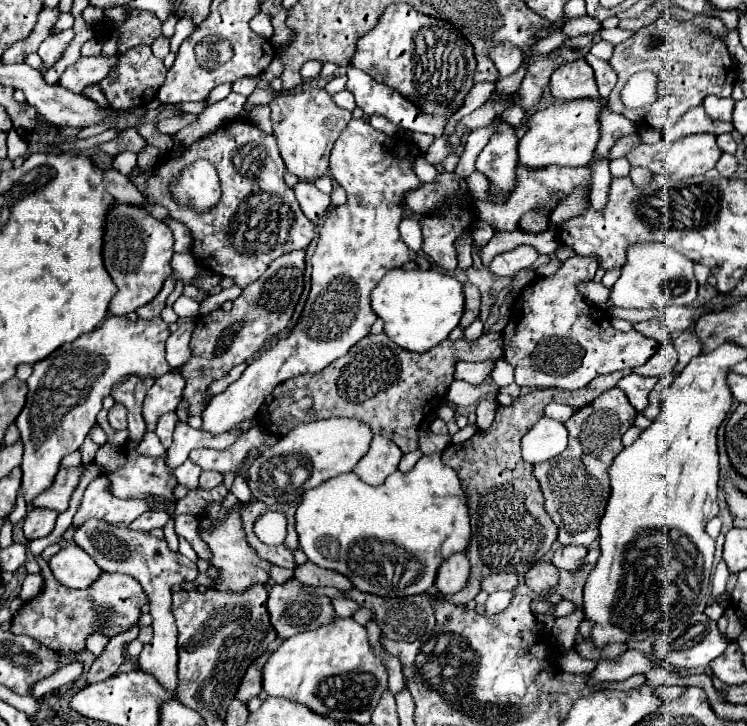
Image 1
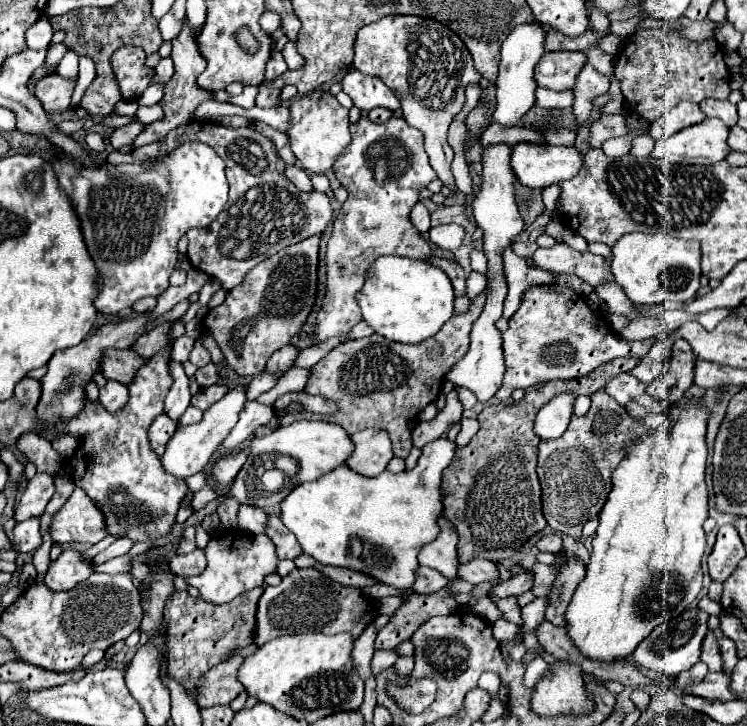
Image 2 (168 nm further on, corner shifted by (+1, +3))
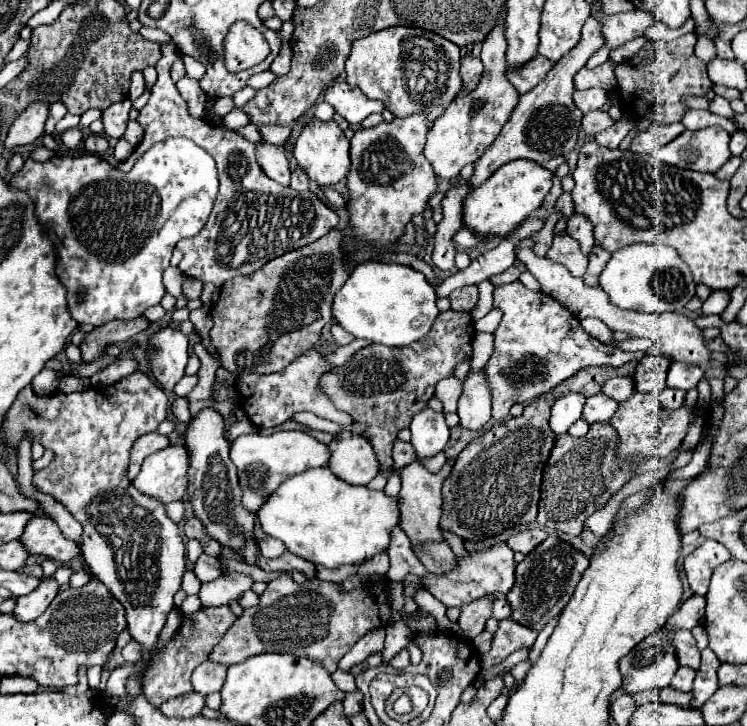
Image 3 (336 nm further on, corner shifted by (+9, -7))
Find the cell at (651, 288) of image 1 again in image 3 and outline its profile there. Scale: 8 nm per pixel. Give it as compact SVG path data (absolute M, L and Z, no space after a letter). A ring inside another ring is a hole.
M633 243L617 249L611 253L599 283L617 307L643 313L681 313L689 299L695 295L695 281L687 263L673 247L663 243Z

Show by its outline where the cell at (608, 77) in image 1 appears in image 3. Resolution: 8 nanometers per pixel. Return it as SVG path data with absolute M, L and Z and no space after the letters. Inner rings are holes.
M577 89L573 93L573 101L583 113L601 109L605 105L605 99L607 99L605 89Z

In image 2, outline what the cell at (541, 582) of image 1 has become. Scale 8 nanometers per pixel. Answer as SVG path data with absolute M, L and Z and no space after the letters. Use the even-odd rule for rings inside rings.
M523 573L523 575L515 575L503 583L499 583L495 589L493 589L493 597L497 599L503 599L503 597L515 597L519 593L525 593L529 591L533 585L533 575L531 573Z

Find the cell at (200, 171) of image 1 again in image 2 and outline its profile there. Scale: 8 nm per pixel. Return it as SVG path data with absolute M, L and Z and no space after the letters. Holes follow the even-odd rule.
M201 141L183 143L171 155L149 165L101 163L97 167L83 167L71 159L55 159L49 163L59 181L59 189L71 199L79 217L85 245L101 279L93 305L105 315L115 315L143 297L159 297L169 287L169 277L177 267L177 241L191 227L207 227L215 221L227 203L229 187L225 179L225 163L211 145L203 145Z

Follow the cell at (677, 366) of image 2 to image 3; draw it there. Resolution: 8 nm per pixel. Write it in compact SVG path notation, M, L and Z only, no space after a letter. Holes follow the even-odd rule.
M645 355L635 373L635 387L639 393L661 393L667 387L667 371L671 367L671 359L657 355L657 357L649 357Z

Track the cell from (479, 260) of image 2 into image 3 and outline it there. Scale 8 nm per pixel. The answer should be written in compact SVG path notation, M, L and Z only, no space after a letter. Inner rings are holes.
M484 280L478 284L479 301L472 310L474 320L483 318L493 308L493 291L494 286L489 280Z

